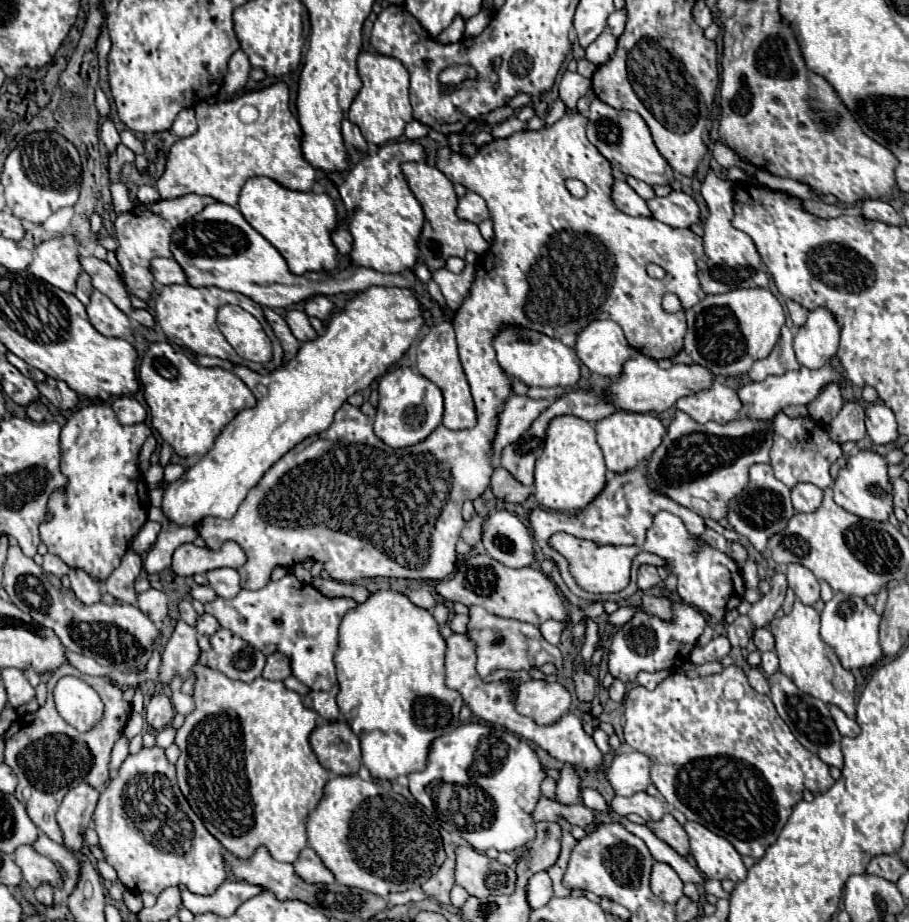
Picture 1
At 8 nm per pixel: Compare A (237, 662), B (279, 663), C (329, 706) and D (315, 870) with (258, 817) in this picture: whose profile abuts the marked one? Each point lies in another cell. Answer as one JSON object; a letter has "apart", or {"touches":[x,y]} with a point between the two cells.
{"A":{"touches":[227,676]},"B":{"touches":[270,679]},"C":{"touches":[310,708]},"D":{"touches":[298,854]}}

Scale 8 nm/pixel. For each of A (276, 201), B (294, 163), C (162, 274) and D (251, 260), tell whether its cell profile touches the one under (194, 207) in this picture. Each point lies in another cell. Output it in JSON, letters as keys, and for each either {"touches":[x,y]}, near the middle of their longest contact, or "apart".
{"A":"apart","B":{"touches":[191,193]},"C":{"touches":[150,267]},"D":{"touches":[181,223]}}

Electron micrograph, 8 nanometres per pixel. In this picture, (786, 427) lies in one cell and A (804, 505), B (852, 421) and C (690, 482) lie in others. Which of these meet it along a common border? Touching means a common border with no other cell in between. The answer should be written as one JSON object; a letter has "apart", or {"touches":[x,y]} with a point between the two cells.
{"A":{"touches":[808,482]},"B":{"touches":[830,437]},"C":{"touches":[772,441]}}

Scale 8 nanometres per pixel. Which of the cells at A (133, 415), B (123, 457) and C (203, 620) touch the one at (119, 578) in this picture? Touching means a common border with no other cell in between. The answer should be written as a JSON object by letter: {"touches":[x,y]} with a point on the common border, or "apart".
{"A":"apart","B":{"touches":[117,566]},"C":"apart"}

